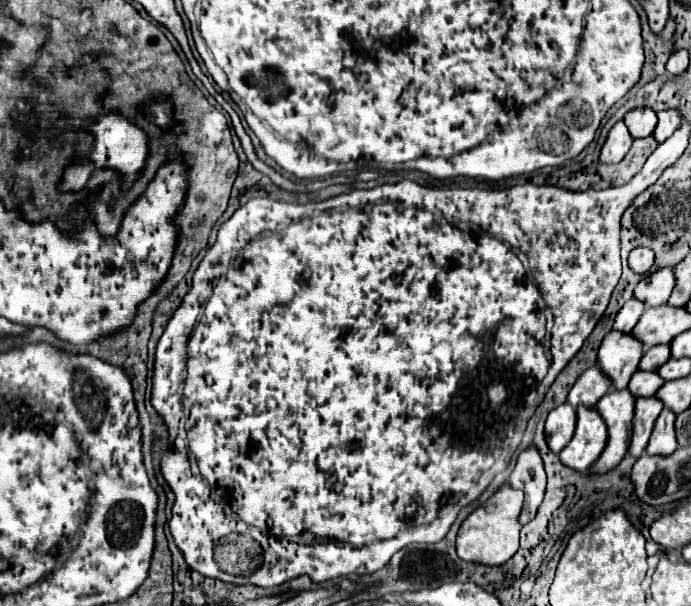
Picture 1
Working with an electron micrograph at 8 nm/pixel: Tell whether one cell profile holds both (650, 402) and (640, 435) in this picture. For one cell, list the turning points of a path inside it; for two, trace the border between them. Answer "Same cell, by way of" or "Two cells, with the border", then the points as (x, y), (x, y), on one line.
Same cell, by way of (638, 426)

